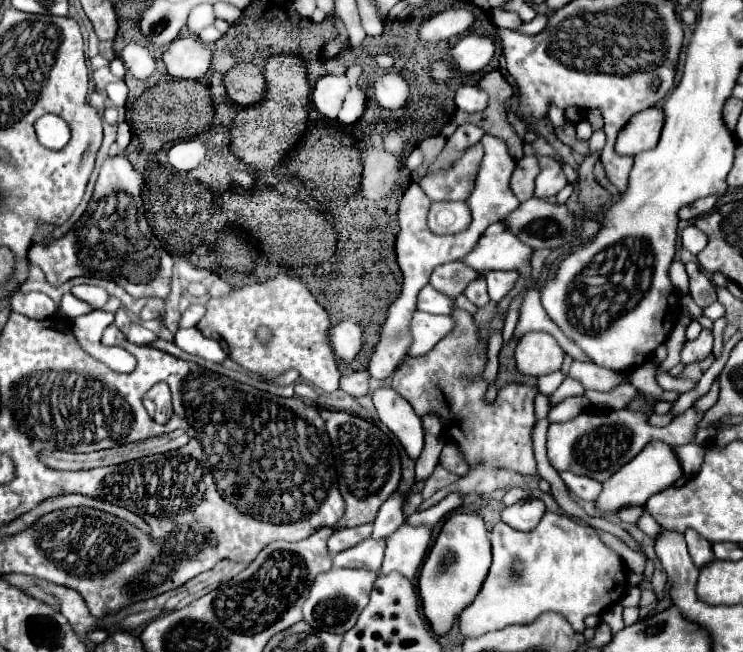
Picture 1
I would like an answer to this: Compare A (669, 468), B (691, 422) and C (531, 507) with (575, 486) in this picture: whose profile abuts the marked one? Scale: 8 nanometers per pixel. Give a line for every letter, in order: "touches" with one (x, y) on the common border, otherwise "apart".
A: touches (599, 493)
B: touches (582, 475)
C: apart

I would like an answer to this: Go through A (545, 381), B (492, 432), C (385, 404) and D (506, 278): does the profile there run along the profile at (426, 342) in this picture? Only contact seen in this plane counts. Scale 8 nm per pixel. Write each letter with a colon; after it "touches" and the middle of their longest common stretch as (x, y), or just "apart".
A: apart
B: touches (439, 341)
C: apart
D: apart

